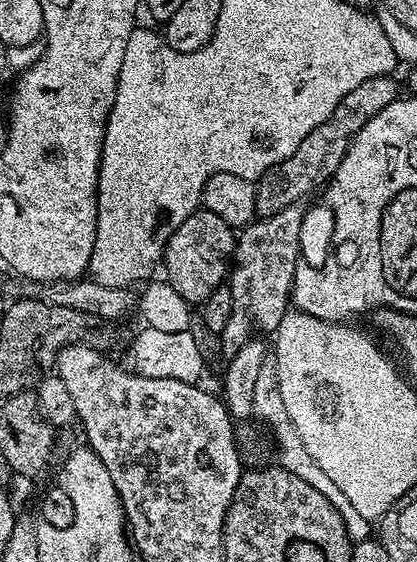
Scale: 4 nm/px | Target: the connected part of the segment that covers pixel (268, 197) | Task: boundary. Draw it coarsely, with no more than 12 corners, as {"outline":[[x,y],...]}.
{"outline":[[391,75],[361,81],[255,183],[273,217],[334,179],[356,133],[400,98]]}

